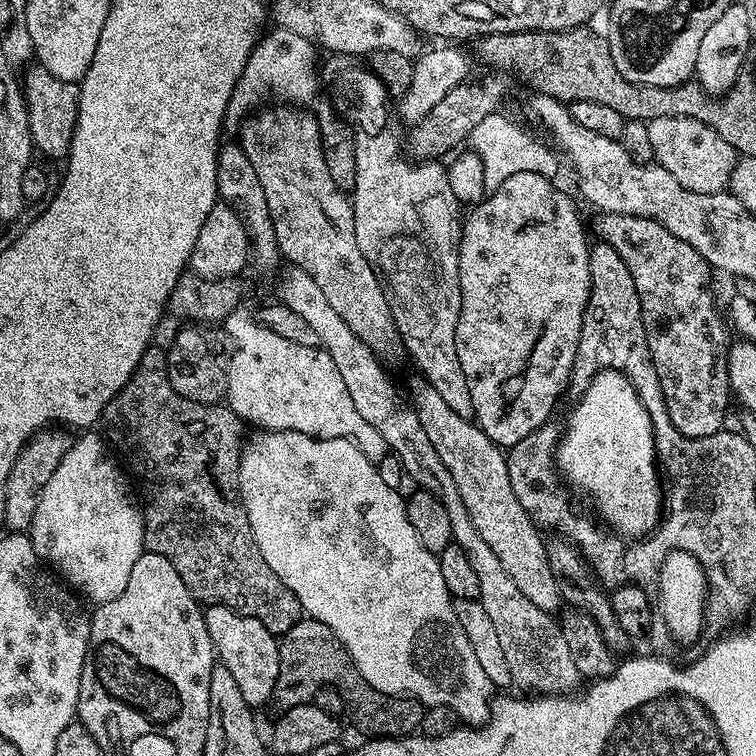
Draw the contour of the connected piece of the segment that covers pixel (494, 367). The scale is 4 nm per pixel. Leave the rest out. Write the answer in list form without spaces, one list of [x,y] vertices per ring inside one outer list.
[[[533,172],[510,174],[510,178],[506,178],[506,182],[502,182],[502,186],[489,191],[484,199],[469,211],[472,213],[469,216],[467,213],[463,217],[460,229],[460,293],[462,294],[462,310],[458,314],[458,326],[456,327],[458,366],[462,366],[462,374],[466,374],[466,386],[470,388],[472,416],[486,434],[486,438],[493,440],[501,450],[512,448],[518,443],[518,436],[510,436],[510,434],[520,434],[518,428],[524,428],[524,426],[498,424],[498,418],[500,418],[500,392],[498,392],[498,386],[510,374],[514,374],[518,368],[520,368],[520,374],[524,374],[524,368],[530,366],[530,360],[532,360],[532,354],[534,354],[534,350],[530,350],[530,346],[532,346],[532,342],[536,340],[540,328],[546,322],[554,322],[556,330],[560,330],[560,334],[564,334],[564,374],[571,381],[574,358],[578,354],[578,338],[582,330],[582,318],[586,310],[586,302],[590,296],[590,258],[588,257],[590,241],[588,241],[587,234],[584,233],[584,224],[580,221],[580,212],[576,209],[575,202],[562,189],[555,188],[552,183],[553,181],[549,177],[542,174],[534,174]]]

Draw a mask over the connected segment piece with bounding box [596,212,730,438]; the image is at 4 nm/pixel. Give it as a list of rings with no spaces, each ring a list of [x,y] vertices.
[[[609,212],[599,218],[601,220],[596,224],[600,231],[599,239],[616,250],[622,262],[626,262],[640,295],[642,322],[646,326],[646,338],[654,370],[658,370],[658,382],[662,386],[670,422],[674,422],[674,426],[678,426],[678,430],[690,438],[706,438],[721,431],[725,427],[724,415],[728,412],[728,400],[730,401],[727,357],[730,339],[728,340],[729,329],[724,320],[720,321],[716,300],[708,289],[710,265],[694,247],[676,238],[665,226],[651,220],[649,216],[623,216]]]

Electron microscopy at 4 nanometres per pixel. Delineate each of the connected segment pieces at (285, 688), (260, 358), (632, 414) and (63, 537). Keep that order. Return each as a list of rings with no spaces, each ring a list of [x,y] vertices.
[[[302,618],[290,626],[290,630],[279,637],[279,641],[278,682],[274,682],[272,695],[277,709],[311,704],[316,699],[316,691],[331,686],[342,694],[347,719],[352,719],[353,726],[365,732],[365,737],[410,736],[419,729],[425,705],[417,700],[409,700],[406,696],[391,696],[382,694],[382,690],[374,690],[374,686],[362,678],[350,654],[330,630],[330,626],[311,618]]]
[[[237,310],[224,317],[223,331],[227,339],[236,349],[231,349],[228,358],[228,390],[226,393],[227,407],[241,421],[250,420],[264,430],[277,432],[301,432],[307,436],[315,436],[318,440],[343,440],[350,438],[362,451],[377,462],[388,452],[388,443],[354,410],[354,401],[350,398],[350,390],[346,390],[346,382],[342,382],[342,374],[338,374],[338,366],[334,366],[334,358],[323,348],[307,348],[298,346],[298,342],[289,342],[282,334],[274,334],[266,326],[260,324],[255,315]]]
[[[613,368],[602,370],[590,382],[590,386],[585,392],[579,393],[576,405],[572,408],[572,413],[568,416],[568,425],[565,423],[562,428],[562,435],[559,444],[556,445],[556,467],[563,479],[566,481],[569,489],[581,492],[584,496],[589,496],[592,499],[592,504],[596,507],[595,515],[613,532],[620,533],[625,538],[644,538],[652,532],[653,529],[660,523],[662,519],[662,476],[658,471],[658,461],[656,458],[656,443],[654,442],[654,430],[650,422],[650,414],[646,414],[646,408],[642,406],[642,402],[638,398],[638,394],[624,375],[614,371]]]
[[[88,430],[77,435],[58,462],[58,470],[50,474],[50,482],[40,491],[30,535],[45,565],[55,569],[81,597],[102,605],[126,590],[130,570],[146,549],[141,509],[128,497],[128,488],[104,449],[105,441],[94,433]]]

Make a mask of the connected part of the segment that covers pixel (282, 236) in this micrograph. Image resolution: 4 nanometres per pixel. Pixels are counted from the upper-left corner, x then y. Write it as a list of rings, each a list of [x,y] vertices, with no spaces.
[[[288,102],[277,103],[277,108],[264,108],[261,112],[256,112],[253,116],[248,116],[244,120],[244,125],[240,128],[240,137],[238,143],[245,154],[250,158],[251,165],[258,176],[258,182],[261,183],[265,190],[266,203],[269,206],[270,218],[274,222],[274,234],[276,235],[276,245],[280,247],[280,254],[289,265],[306,270],[306,274],[310,274],[310,278],[314,278],[314,283],[322,290],[322,295],[330,302],[338,318],[342,318],[342,322],[346,322],[346,326],[350,326],[350,330],[354,330],[354,334],[358,334],[358,338],[362,338],[362,342],[366,342],[366,346],[370,346],[370,350],[375,356],[380,357],[381,361],[396,360],[399,356],[405,355],[404,345],[400,343],[400,335],[396,329],[396,323],[392,317],[390,310],[390,302],[384,293],[384,285],[380,279],[376,277],[376,272],[370,266],[370,262],[366,262],[366,258],[362,254],[362,250],[358,250],[358,238],[354,234],[354,214],[352,213],[352,201],[349,197],[336,185],[334,178],[330,178],[330,170],[326,167],[326,158],[322,150],[322,142],[320,141],[320,131],[318,130],[318,122],[315,115],[307,107],[293,106]]]

